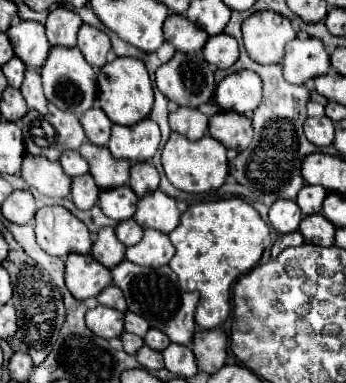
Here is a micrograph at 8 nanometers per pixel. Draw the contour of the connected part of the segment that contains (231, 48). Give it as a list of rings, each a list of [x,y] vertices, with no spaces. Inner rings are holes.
[[[229,34],[209,36],[207,44],[203,46],[203,56],[209,64],[215,64],[217,68],[231,68],[239,58],[237,40]]]

